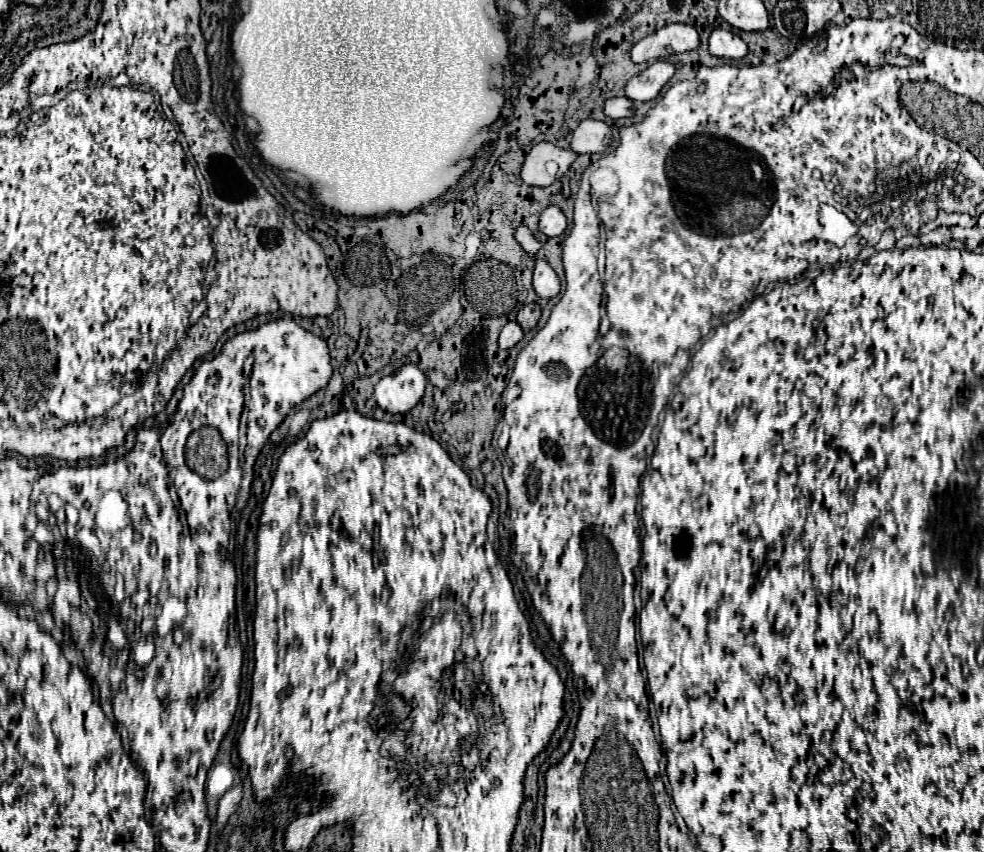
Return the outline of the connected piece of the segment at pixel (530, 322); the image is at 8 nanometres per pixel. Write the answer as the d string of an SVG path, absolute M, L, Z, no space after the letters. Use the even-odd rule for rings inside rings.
M531 303L531 305L525 305L519 315L517 315L517 323L523 327L523 331L531 331L537 321L541 317L541 307L537 303Z

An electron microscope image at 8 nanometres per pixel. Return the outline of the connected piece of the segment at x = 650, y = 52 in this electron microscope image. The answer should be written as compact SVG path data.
M671 23L655 31L653 35L645 37L643 41L635 43L631 49L631 59L635 63L657 61L669 55L695 51L697 47L699 47L699 33L695 31L695 27L685 23Z

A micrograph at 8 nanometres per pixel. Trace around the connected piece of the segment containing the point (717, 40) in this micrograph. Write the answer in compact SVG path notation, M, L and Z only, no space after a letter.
M715 29L709 37L709 53L723 59L743 59L747 55L747 43L727 29Z

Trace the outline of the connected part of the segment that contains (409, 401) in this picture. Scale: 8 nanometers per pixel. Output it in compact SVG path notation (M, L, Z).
M407 363L375 385L375 401L387 413L407 413L421 401L425 383L423 371L417 365Z

